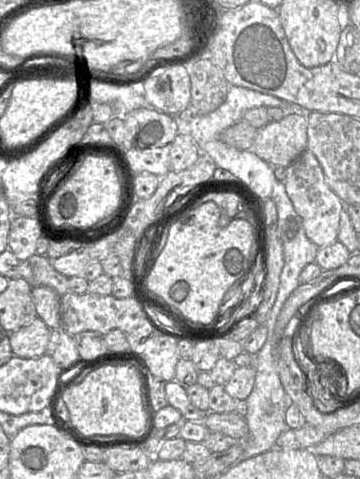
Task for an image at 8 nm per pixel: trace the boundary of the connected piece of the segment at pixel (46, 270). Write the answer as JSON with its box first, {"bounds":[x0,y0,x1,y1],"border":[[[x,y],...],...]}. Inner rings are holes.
{"bounds":[19,255,69,296],"border":[[[34,255],[21,260],[19,276],[24,278],[32,287],[48,286],[60,296],[69,291],[69,278],[57,271],[46,255]]]}

